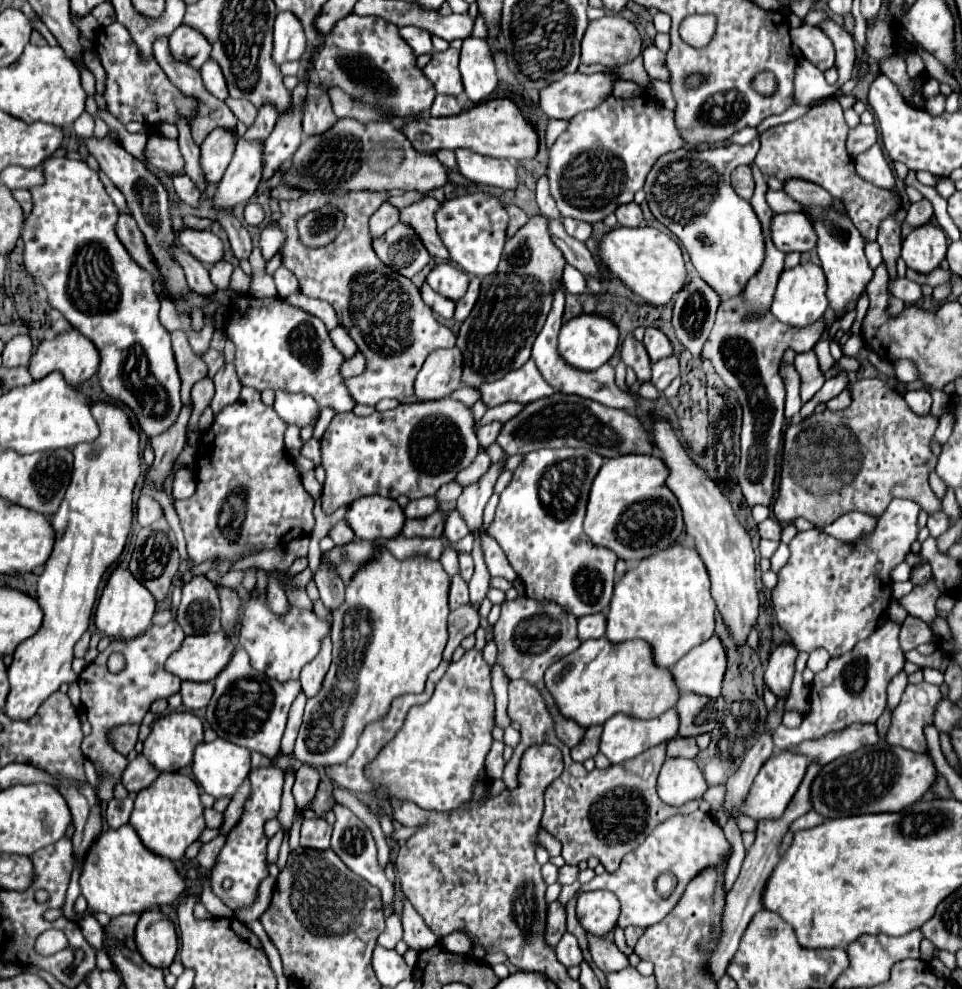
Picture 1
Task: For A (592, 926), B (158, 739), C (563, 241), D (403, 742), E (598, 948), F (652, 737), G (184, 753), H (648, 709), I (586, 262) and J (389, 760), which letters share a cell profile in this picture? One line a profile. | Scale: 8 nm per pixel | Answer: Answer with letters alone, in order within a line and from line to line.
A
B G
C I
D J
E
F
H

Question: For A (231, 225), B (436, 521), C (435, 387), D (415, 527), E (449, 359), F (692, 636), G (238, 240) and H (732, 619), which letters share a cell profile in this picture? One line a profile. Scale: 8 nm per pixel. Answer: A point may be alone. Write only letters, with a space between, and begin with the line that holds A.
A G
B D
C E
F
H

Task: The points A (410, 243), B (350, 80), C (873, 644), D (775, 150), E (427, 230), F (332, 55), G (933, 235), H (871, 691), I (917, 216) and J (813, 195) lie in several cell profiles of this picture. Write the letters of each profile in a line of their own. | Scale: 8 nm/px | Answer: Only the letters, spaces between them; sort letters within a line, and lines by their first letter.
A
B F
C H
D
E
G
I
J

